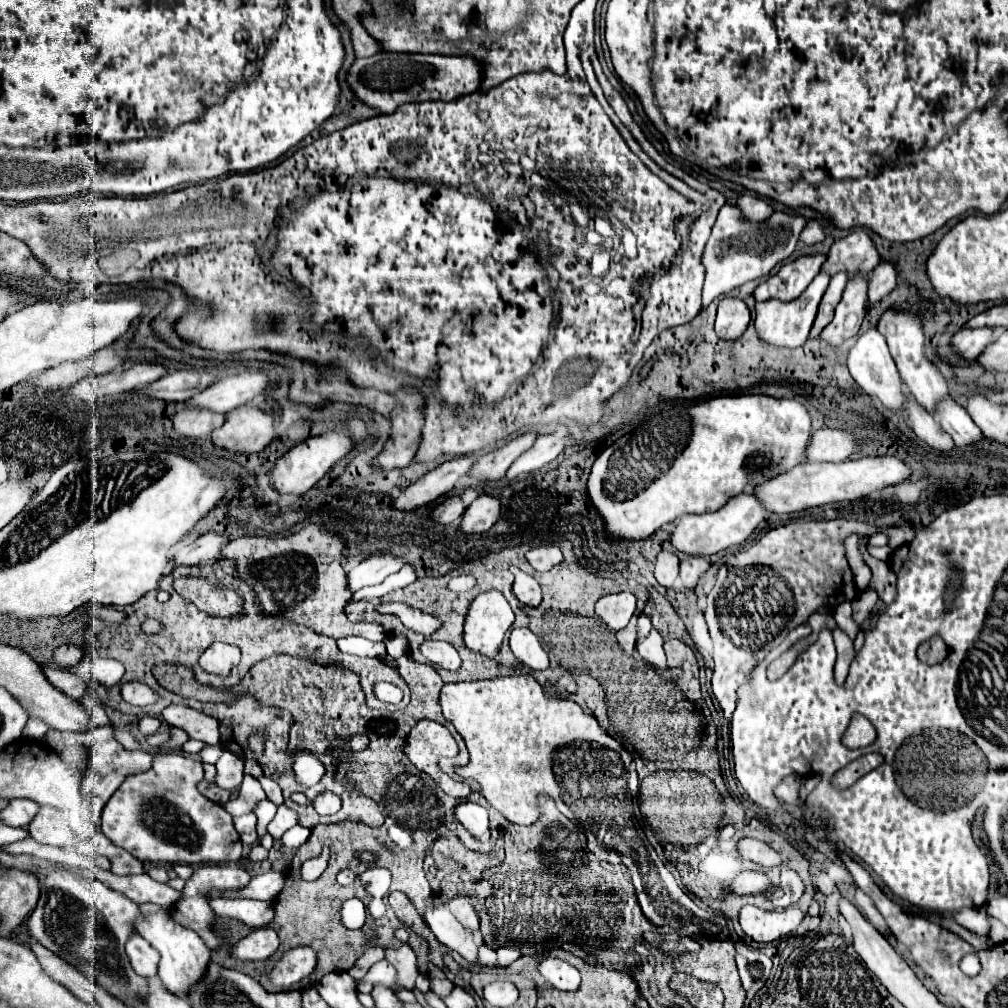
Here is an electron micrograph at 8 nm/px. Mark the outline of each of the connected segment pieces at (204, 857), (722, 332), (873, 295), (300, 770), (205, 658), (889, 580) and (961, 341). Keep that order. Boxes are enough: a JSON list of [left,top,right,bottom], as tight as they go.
[[104,752,240,862],[716,296,750,338],[868,260,898,308],[292,752,326,788],[200,642,240,676],[862,548,896,604],[952,328,996,360]]

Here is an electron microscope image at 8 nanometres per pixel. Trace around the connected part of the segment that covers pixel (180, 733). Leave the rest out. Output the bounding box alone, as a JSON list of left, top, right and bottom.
[164,726,188,748]

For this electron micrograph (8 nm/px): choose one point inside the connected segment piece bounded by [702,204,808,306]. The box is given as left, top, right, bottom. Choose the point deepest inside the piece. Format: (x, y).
(739, 250)

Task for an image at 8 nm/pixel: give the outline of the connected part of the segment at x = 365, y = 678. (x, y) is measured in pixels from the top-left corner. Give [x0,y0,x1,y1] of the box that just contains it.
[346,658,410,710]

